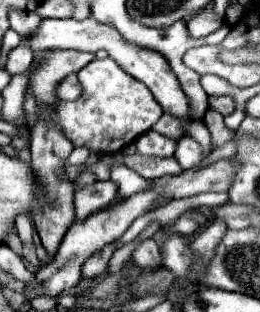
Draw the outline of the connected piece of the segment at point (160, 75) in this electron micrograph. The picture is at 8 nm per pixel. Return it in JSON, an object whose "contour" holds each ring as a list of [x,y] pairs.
{"contour":[[[46,18],[46,20],[42,20],[36,34],[22,42],[26,46],[30,46],[34,52],[52,50],[52,48],[74,48],[74,50],[84,50],[84,52],[98,52],[102,48],[110,54],[112,60],[118,62],[118,66],[122,66],[122,70],[126,70],[130,76],[138,78],[140,82],[144,82],[150,88],[150,92],[154,94],[158,104],[164,108],[164,112],[168,112],[172,116],[186,116],[186,118],[190,116],[188,98],[186,98],[186,94],[182,94],[182,88],[178,86],[178,78],[174,78],[174,72],[170,70],[166,58],[162,58],[162,54],[154,54],[152,50],[142,50],[140,46],[126,42],[118,34],[118,30],[96,22],[94,18],[86,18],[82,22],[72,20],[72,18],[68,18],[68,20]]]}

